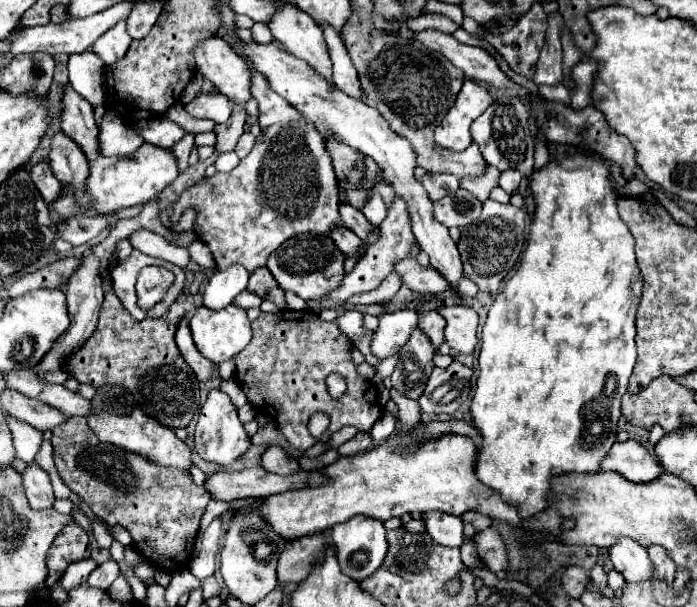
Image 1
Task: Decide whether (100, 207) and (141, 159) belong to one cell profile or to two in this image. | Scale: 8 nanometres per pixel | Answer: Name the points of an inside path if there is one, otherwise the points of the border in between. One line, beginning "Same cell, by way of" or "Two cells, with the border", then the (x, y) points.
Same cell, by way of (140, 177)

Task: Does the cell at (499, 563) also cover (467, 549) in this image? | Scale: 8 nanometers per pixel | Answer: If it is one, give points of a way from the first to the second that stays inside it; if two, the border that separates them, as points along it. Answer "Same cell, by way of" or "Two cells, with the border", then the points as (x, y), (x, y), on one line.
Two cells, with the border (473, 540), (476, 543), (476, 554), (478, 554), (480, 560), (484, 562), (486, 570)

